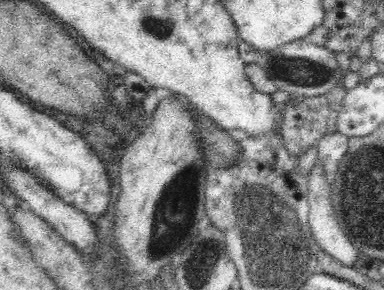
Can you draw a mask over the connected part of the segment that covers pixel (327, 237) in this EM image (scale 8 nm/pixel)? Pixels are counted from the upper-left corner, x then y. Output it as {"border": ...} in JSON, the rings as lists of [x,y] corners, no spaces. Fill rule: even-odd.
{"border":[[[316,161],[308,171],[308,187],[306,189],[308,190],[309,226],[317,244],[336,261],[352,267],[358,261],[358,251],[352,247],[342,228],[337,223],[337,215],[331,202],[330,182],[328,182],[327,173],[325,173],[325,169],[323,169],[323,165],[319,161]]]}

